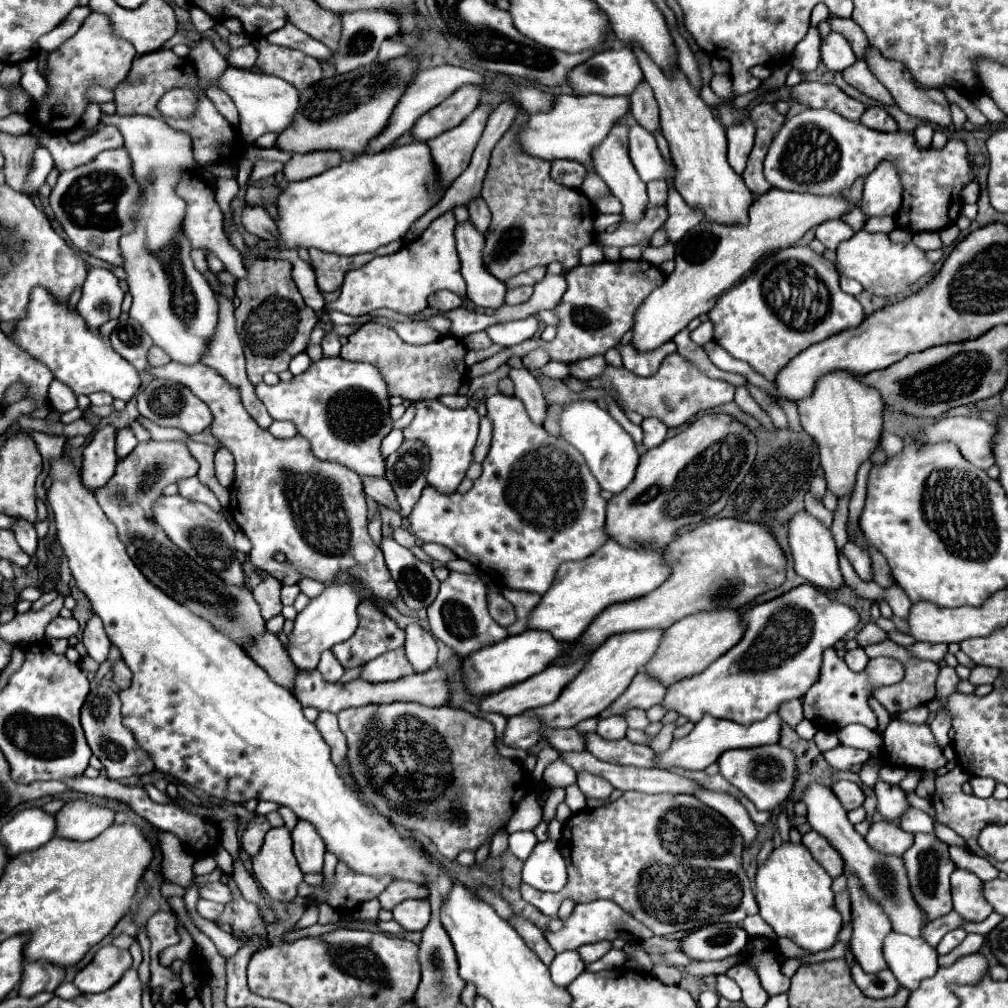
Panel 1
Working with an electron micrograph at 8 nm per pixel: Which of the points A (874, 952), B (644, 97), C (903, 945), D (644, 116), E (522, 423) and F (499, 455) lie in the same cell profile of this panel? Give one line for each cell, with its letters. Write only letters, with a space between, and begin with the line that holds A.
A
B D
C
E F

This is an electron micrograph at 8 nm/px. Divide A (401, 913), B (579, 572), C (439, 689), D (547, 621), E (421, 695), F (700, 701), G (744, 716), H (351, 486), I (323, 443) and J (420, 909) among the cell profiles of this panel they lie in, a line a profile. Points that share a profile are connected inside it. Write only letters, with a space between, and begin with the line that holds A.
A J
B D
C E
F G
H
I

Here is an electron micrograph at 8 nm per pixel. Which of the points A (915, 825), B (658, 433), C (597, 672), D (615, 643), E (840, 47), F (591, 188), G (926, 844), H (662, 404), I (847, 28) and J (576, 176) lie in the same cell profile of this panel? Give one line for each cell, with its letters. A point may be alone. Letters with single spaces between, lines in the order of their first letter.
A
B
C D
E
F
G
H
I
J

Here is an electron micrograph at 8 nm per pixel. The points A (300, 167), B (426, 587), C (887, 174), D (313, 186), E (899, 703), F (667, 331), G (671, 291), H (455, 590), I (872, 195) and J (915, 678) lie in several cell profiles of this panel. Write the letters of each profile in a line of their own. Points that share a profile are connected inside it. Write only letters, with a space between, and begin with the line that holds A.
A
B
C I
D
E J
F G
H

